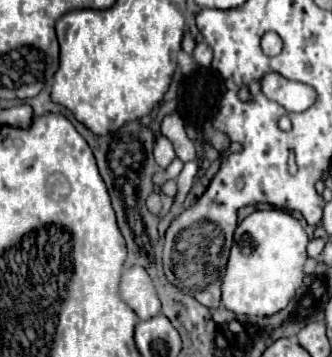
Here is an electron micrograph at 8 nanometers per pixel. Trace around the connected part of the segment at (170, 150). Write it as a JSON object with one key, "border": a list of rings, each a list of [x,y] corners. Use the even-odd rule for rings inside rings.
{"border":[[[158,136],[158,138],[156,138],[154,158],[176,158],[174,146],[172,146],[172,142],[170,142],[168,138],[164,138],[164,136]]]}

